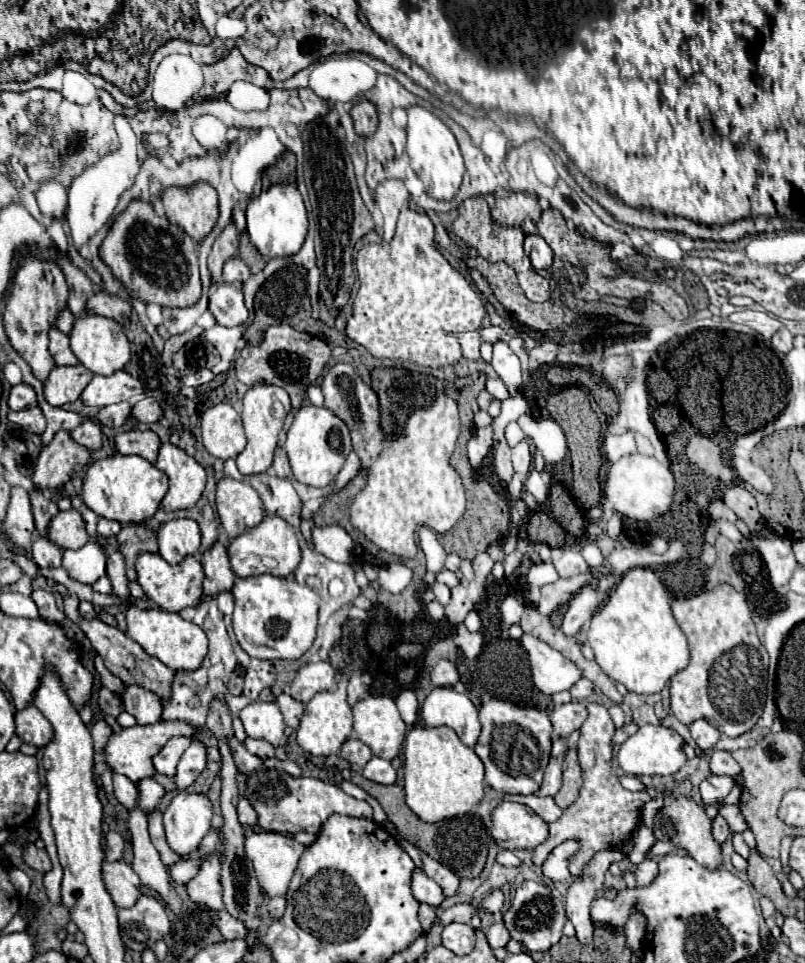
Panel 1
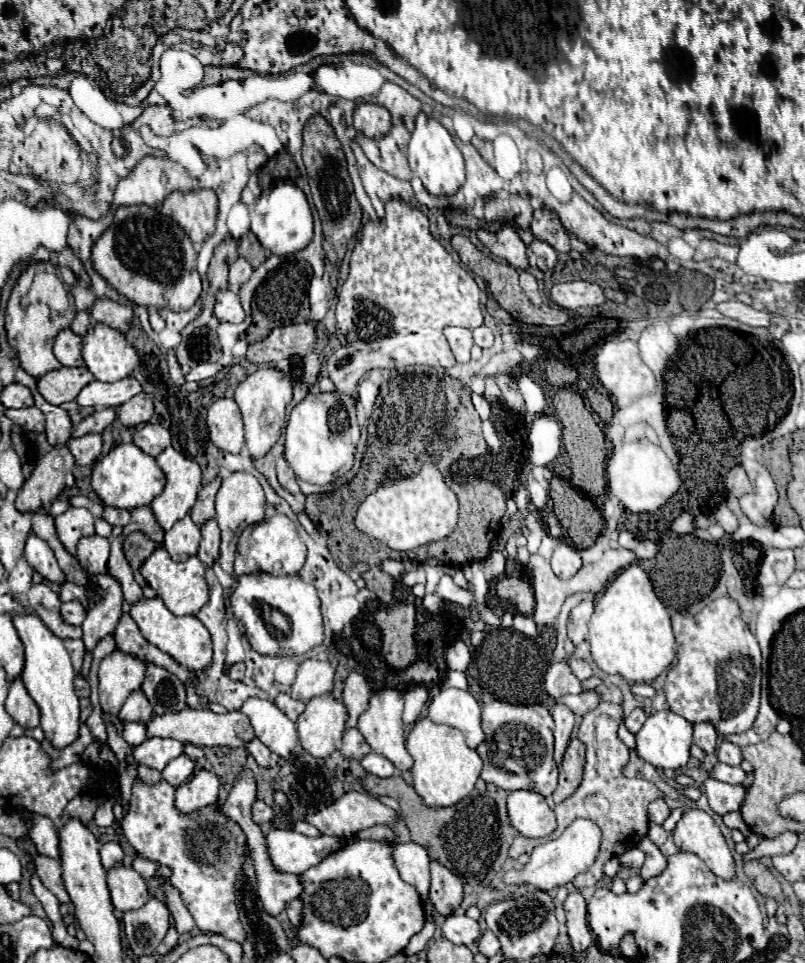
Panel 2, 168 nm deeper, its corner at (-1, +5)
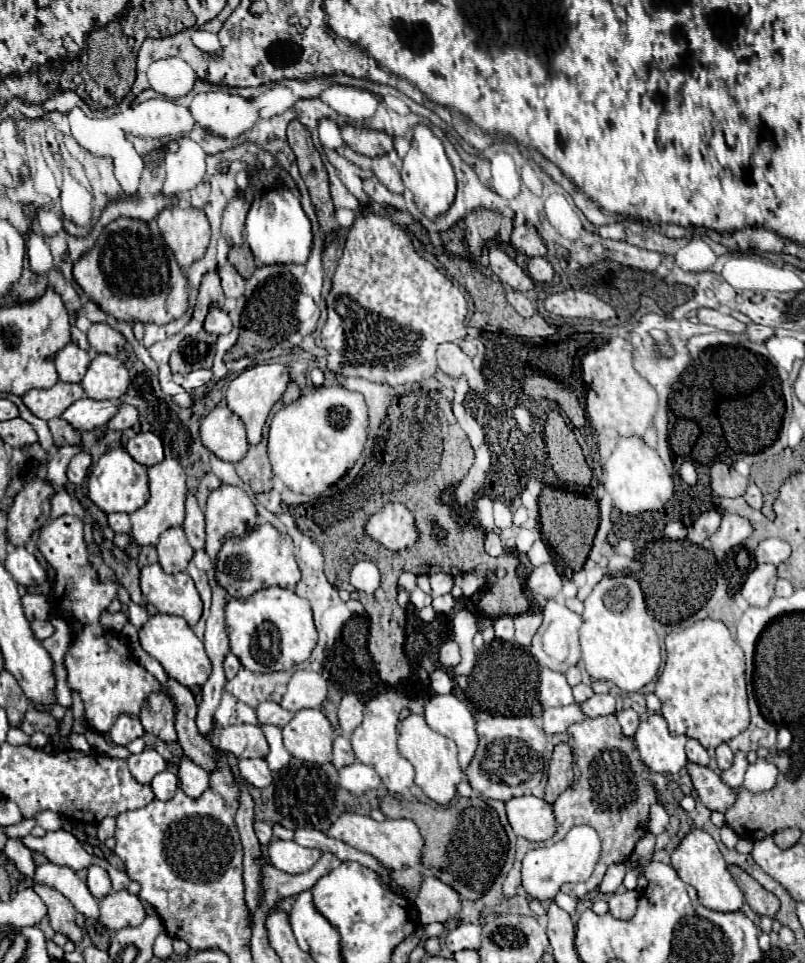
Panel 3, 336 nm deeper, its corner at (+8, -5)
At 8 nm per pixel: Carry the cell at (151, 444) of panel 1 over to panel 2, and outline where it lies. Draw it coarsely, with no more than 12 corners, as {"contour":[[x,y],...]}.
{"contour":[[152,423],[136,429],[136,447],[152,457],[170,445],[170,433]]}

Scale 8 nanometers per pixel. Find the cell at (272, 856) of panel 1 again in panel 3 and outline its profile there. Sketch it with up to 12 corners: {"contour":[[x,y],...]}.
{"contour":[[273,841],[271,863],[289,875],[309,871],[321,857],[295,841]]}

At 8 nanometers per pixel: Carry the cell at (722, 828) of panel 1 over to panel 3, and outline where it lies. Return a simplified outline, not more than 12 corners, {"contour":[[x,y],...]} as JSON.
{"contour":[[687,763],[701,801],[725,813],[735,791],[711,767]]}

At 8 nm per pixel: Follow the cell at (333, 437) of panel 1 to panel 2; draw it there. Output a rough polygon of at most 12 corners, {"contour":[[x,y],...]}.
{"contour":[[308,393],[290,413],[284,457],[328,485],[350,471],[356,403]]}

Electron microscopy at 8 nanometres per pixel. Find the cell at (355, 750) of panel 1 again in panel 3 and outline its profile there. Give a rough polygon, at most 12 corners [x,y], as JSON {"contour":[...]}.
{"contour":[[347,737],[333,741],[333,765],[353,765],[355,753]]}

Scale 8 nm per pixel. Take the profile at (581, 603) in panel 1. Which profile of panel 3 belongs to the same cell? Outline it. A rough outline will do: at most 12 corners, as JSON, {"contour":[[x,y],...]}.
{"contour":[[567,607],[543,613],[531,653],[565,673],[581,659],[581,617]]}

